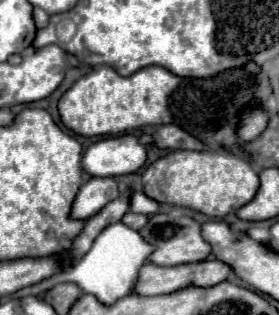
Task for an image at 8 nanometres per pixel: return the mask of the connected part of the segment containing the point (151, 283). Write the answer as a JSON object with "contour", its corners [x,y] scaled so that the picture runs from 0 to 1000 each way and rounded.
{"contour":[[[781,825],[710,832],[710,838],[652,838],[652,844],[559,844],[516,838],[495,863],[495,889],[480,902],[480,933],[502,940],[566,940],[609,933],[659,908],[767,908],[781,895],[824,889],[832,857]]]}

